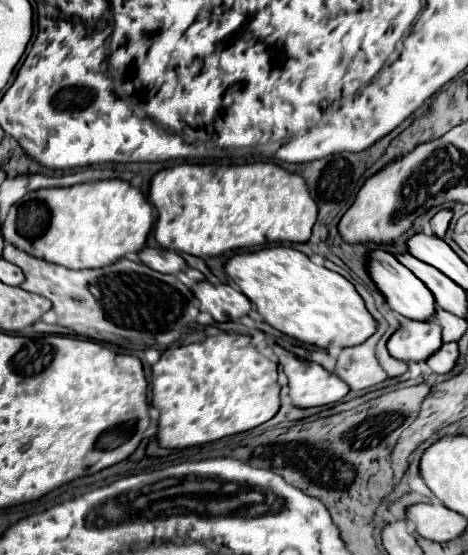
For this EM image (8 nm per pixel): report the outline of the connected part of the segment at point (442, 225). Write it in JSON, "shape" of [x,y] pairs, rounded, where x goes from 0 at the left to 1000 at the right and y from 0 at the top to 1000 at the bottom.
{"shape":[[[949,378],[949,386],[932,386],[932,389],[919,396],[919,407],[923,407],[927,425],[949,429],[949,422],[953,422],[953,414],[957,414],[957,404],[962,404],[962,393],[966,393],[966,382],[962,382],[962,378]]]}

